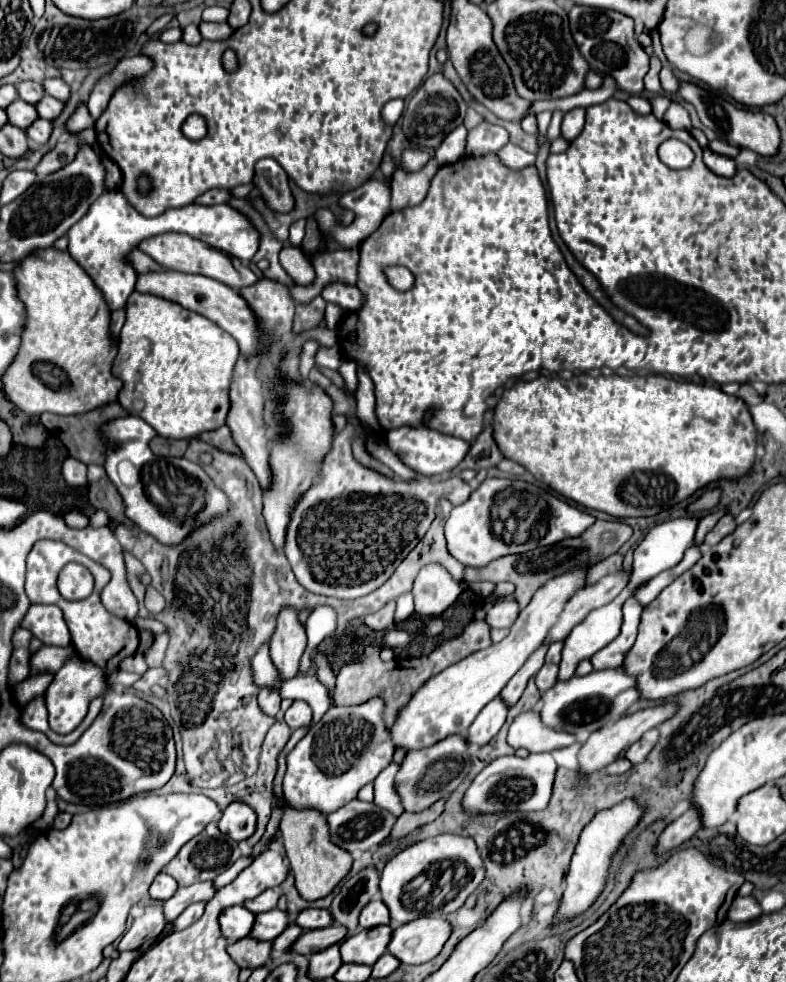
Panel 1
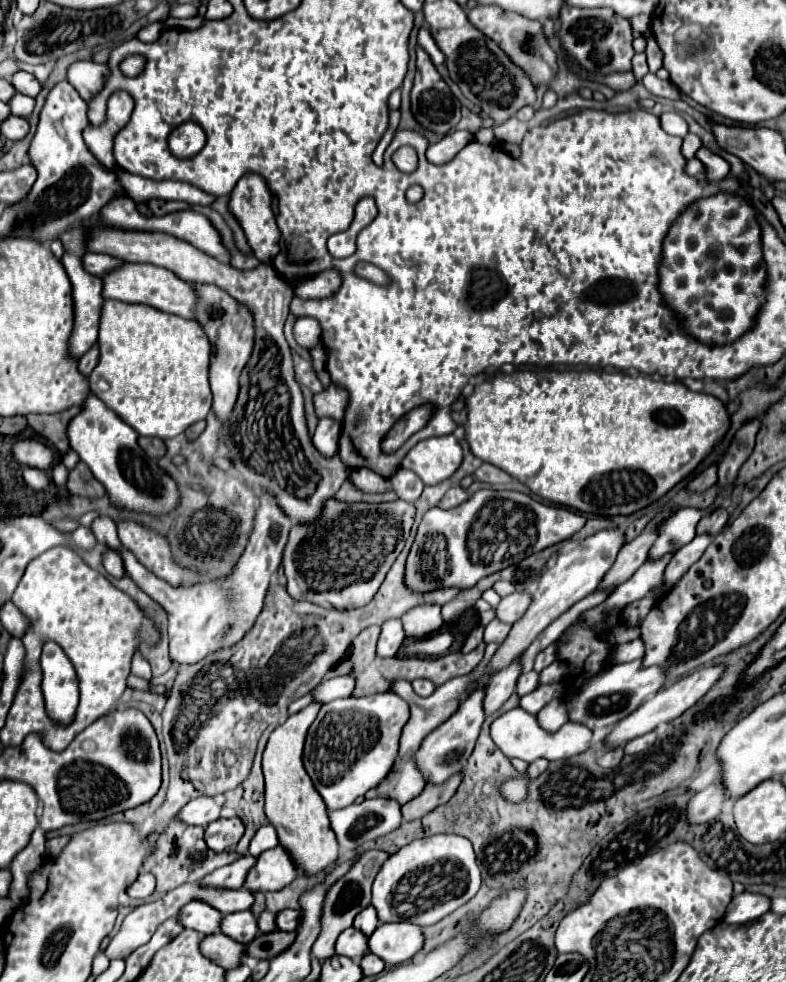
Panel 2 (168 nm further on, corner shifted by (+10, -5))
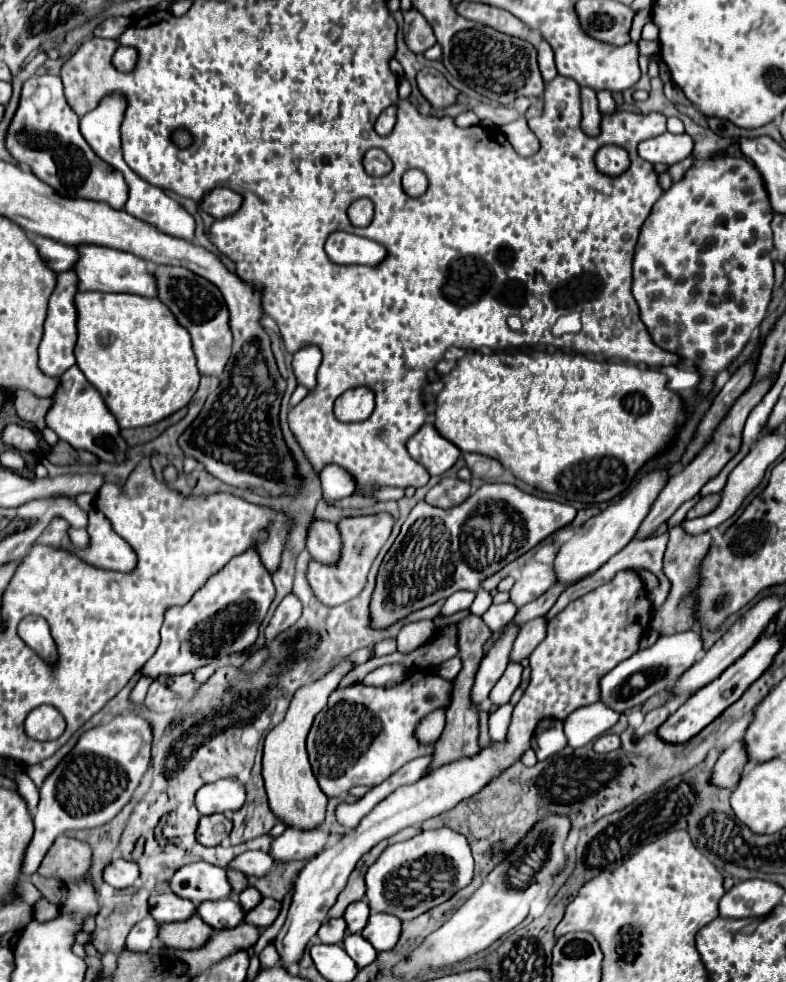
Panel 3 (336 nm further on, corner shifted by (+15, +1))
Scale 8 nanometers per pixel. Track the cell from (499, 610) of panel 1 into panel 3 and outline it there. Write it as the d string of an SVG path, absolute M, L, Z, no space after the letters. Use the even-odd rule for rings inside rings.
M529 560L521 568L521 576L511 588L511 602L521 608L527 602L535 600L543 592L547 592L557 582L557 576L553 576L551 564L541 564L537 560Z

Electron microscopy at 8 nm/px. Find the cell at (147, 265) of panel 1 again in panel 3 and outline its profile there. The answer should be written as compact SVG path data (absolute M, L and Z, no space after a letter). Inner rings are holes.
M35 236L33 238L33 244L37 246L43 262L55 272L63 272L63 270L71 270L71 266L75 264L77 260L77 250L71 248L71 246L65 246L57 240L51 240L51 238L41 238L41 236Z

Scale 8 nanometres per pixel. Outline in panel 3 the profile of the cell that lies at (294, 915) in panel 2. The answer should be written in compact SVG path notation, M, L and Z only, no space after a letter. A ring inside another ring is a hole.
M263 898L261 904L257 904L257 908L251 908L249 912L245 912L245 922L265 928L277 918L279 910L281 910L281 902L277 902L273 898Z

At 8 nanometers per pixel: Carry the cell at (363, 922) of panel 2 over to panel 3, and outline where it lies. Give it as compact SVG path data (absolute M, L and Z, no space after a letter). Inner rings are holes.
M357 900L357 902L351 902L343 914L343 920L347 922L347 930L351 934L355 932L361 932L369 920L369 906L365 900Z

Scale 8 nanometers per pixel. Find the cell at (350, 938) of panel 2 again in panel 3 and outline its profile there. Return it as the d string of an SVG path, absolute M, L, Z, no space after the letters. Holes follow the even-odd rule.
M329 918L321 924L317 936L323 944L341 944L345 938L345 930L347 930L347 924L343 918Z

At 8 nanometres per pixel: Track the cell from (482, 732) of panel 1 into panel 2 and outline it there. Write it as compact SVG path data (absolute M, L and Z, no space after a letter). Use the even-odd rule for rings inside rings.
M512 662L506 670L498 672L490 680L490 684L486 688L486 698L484 698L484 714L486 716L494 714L510 698L510 694L516 688L518 676L520 676L520 666L518 666L518 662Z

